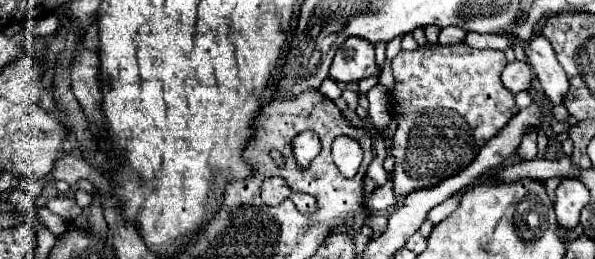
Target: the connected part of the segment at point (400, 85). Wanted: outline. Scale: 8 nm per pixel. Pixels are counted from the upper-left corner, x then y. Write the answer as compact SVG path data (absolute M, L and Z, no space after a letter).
M465 42L453 46L419 46L415 52L401 50L393 58L393 78L395 88L391 90L391 112L397 120L397 132L391 140L391 156L395 158L395 168L391 174L393 190L397 202L405 200L409 192L431 188L445 178L461 172L469 166L481 146L493 138L511 116L519 112L513 94L501 82L501 70L505 68L507 60L501 50L475 50Z

